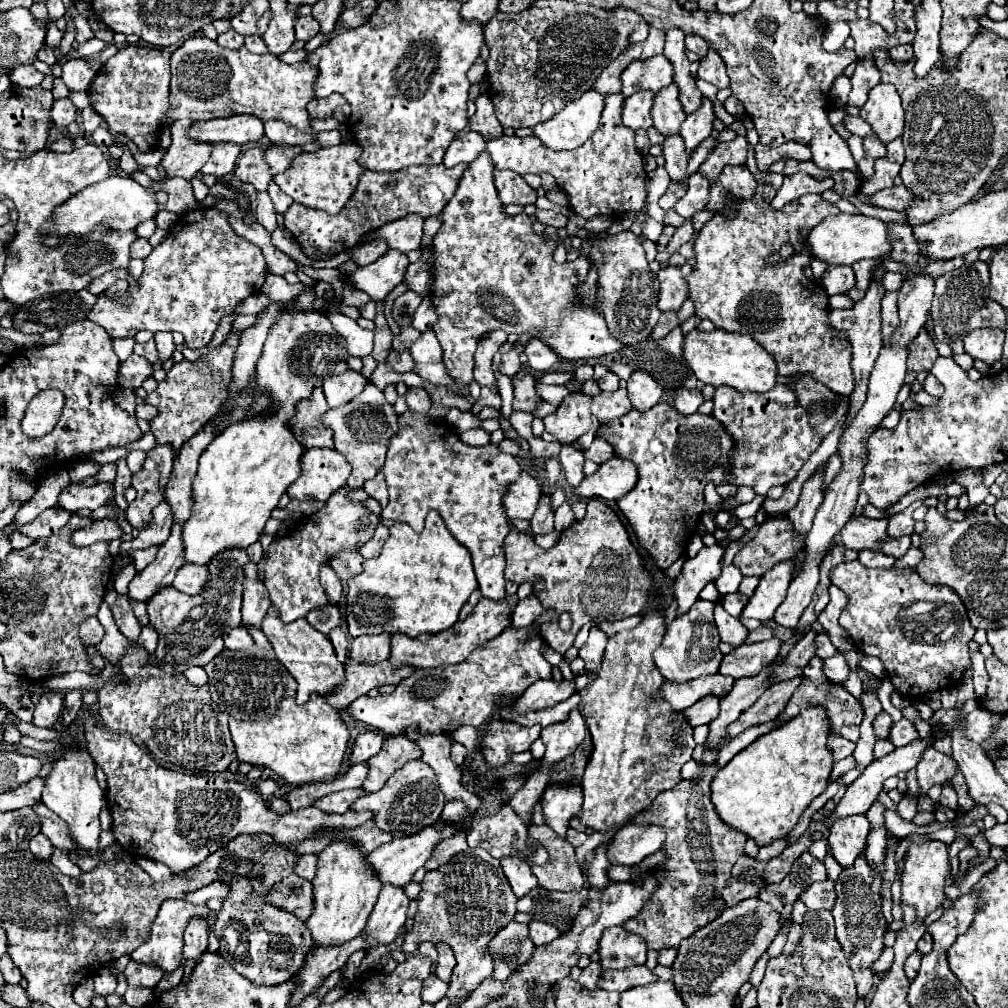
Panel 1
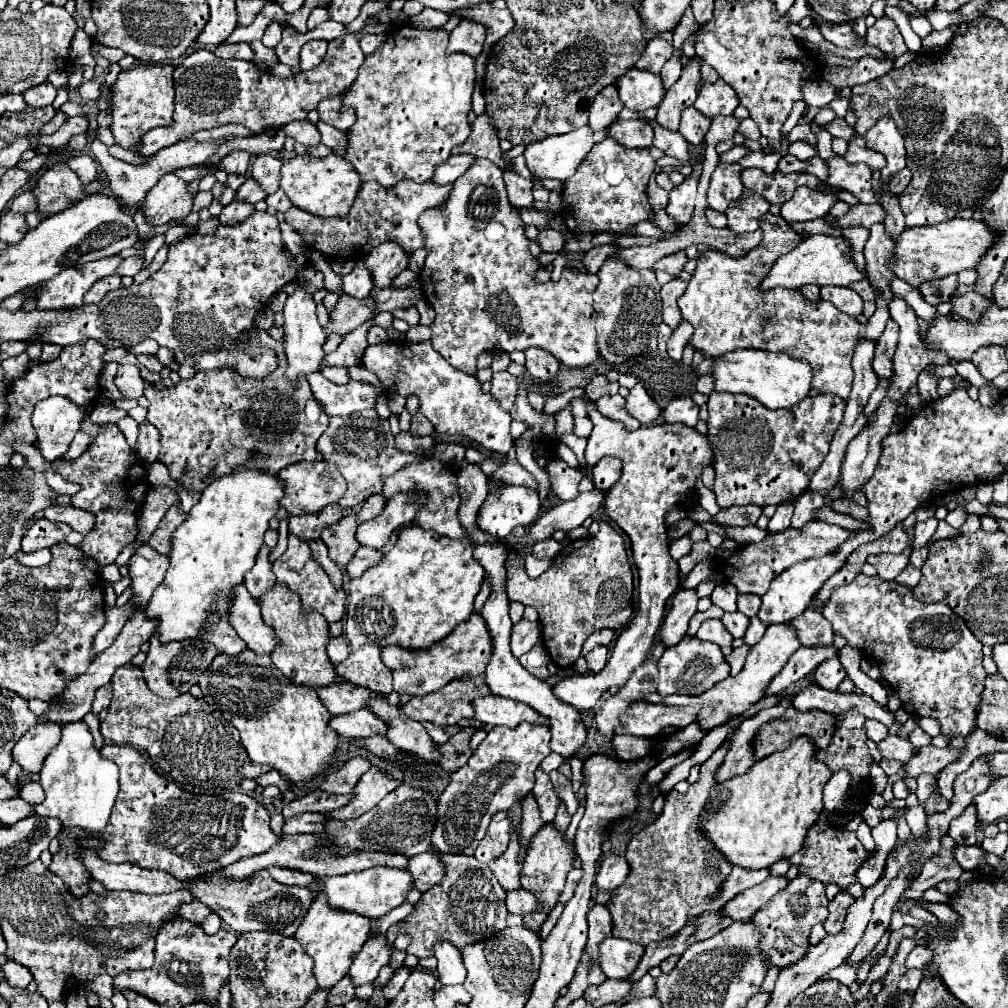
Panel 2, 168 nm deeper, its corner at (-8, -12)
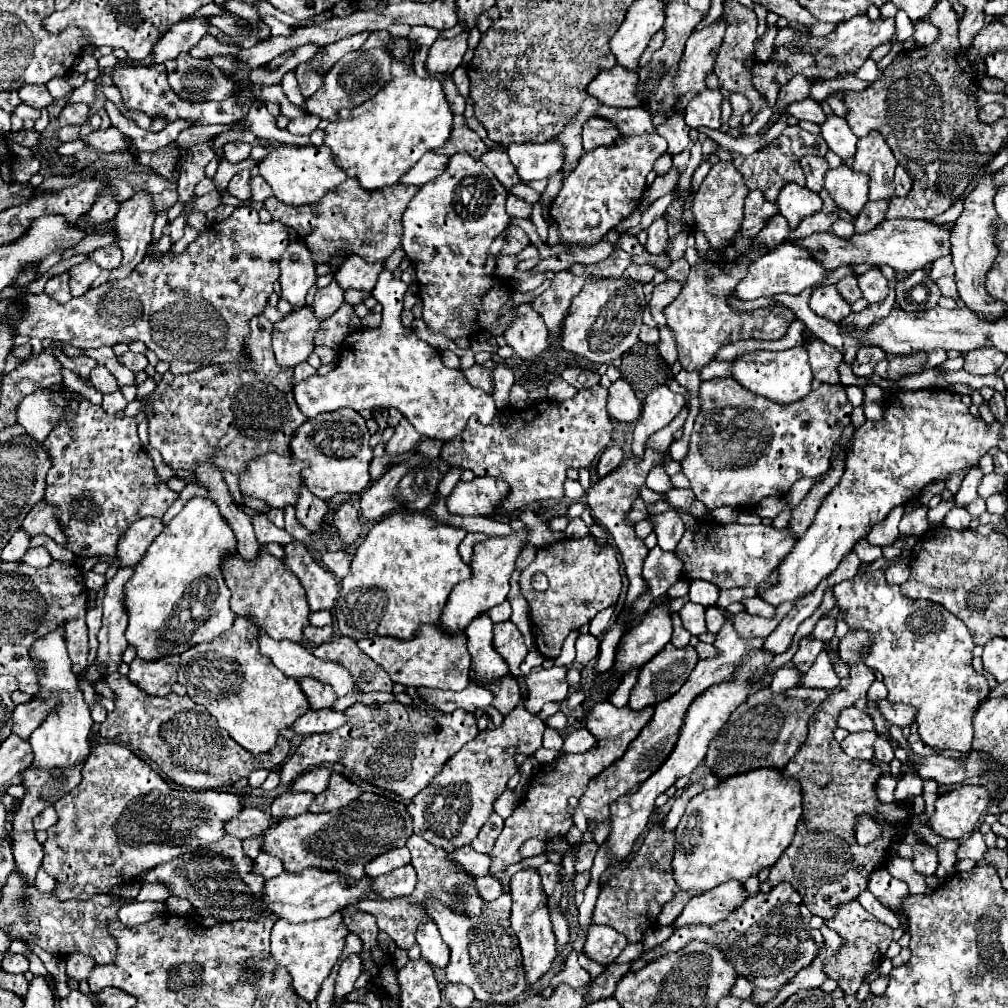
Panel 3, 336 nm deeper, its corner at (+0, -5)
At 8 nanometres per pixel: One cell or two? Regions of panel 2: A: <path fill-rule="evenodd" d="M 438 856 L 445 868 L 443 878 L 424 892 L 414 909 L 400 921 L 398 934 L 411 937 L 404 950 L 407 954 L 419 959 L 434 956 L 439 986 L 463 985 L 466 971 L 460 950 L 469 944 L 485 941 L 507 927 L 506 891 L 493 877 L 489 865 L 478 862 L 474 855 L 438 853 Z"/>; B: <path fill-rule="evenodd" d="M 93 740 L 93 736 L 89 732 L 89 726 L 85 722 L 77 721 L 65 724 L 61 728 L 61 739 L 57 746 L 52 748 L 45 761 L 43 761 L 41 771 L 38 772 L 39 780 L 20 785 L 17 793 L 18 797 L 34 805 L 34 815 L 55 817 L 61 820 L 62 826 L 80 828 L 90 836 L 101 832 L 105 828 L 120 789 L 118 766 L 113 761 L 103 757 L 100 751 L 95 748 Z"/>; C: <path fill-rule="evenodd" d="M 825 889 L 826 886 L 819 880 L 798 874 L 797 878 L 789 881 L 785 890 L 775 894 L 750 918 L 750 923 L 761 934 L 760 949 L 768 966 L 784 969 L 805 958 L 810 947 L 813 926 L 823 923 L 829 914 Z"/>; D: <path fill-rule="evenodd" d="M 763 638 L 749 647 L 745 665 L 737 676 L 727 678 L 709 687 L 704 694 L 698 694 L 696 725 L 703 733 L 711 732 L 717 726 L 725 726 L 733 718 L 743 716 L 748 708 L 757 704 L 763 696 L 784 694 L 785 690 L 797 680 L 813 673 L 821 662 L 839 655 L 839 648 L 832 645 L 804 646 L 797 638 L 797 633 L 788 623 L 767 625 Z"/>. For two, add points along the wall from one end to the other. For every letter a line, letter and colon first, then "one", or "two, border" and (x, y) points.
A: two, border (459, 951), (448, 940), (443, 939), (437, 940), (433, 944), (432, 954)
B: two, border (38, 780), (40, 787), (44, 791), (44, 798), (34, 805)
C: one
D: two, border (802, 645), (788, 658), (767, 684), (764, 690), (765, 695)

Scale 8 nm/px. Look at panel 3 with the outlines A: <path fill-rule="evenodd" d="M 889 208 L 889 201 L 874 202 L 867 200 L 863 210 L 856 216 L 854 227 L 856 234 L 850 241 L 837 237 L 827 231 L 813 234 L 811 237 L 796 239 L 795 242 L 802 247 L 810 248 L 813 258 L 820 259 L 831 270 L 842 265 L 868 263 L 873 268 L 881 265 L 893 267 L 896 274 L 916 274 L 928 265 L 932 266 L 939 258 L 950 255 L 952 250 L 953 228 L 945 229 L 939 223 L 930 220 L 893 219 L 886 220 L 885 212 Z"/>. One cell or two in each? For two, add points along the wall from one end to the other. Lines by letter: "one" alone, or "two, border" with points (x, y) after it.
A: two, border (886, 220), (883, 220), (871, 230), (856, 234)

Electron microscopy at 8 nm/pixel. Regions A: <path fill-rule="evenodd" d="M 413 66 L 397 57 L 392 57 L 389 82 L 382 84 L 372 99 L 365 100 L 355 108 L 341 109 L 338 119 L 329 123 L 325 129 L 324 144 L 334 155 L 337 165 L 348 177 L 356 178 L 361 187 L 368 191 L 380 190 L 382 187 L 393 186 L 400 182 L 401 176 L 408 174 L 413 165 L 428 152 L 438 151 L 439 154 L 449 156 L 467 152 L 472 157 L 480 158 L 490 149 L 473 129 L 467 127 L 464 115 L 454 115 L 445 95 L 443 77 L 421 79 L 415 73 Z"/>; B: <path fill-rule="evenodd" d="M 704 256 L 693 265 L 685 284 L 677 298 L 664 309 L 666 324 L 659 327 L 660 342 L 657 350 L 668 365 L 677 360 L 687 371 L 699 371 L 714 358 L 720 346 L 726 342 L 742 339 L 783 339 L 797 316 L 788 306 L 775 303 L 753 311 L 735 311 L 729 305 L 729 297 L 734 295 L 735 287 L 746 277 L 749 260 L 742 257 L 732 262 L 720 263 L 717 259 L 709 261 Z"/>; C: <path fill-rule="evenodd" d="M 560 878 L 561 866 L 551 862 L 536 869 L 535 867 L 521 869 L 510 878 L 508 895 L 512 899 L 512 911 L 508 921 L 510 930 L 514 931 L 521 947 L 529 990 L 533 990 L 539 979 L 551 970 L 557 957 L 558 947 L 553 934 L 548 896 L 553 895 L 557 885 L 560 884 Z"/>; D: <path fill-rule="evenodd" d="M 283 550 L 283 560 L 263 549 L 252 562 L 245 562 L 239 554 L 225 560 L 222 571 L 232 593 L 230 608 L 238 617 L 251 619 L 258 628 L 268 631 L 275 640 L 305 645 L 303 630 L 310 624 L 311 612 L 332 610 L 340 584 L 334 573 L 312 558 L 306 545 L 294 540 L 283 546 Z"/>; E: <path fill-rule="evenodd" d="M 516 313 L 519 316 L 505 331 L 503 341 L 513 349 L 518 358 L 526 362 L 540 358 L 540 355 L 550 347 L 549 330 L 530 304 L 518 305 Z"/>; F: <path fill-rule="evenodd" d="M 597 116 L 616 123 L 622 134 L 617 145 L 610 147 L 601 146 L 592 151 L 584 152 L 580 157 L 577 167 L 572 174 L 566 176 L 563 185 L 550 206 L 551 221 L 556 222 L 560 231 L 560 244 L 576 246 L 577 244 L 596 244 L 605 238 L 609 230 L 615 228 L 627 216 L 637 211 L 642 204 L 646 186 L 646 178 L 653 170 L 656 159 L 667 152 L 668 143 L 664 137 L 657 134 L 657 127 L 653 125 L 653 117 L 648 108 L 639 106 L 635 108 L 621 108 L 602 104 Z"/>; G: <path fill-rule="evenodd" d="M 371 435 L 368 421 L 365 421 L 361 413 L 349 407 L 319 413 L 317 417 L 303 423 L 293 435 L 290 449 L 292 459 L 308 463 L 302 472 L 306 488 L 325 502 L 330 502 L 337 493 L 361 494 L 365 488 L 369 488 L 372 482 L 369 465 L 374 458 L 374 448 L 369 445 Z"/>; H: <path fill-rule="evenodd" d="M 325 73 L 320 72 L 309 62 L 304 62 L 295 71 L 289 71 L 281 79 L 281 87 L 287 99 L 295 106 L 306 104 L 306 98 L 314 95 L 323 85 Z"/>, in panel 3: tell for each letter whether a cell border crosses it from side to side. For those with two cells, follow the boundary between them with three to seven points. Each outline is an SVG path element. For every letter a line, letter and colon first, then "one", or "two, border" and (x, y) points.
A: two, border (454, 115), (448, 141), (437, 150)
B: two, border (665, 324), (674, 334), (678, 359)
C: two, border (538, 868), (543, 890), (547, 896)
D: two, border (283, 560), (282, 562), (297, 577), (304, 589), (308, 606), (312, 611)
E: one
F: two, border (656, 134), (646, 133), (622, 136)
G: one
H: two, border (297, 70), (297, 89), (305, 98)

